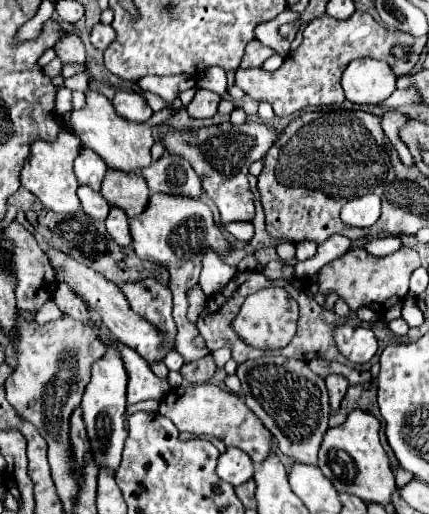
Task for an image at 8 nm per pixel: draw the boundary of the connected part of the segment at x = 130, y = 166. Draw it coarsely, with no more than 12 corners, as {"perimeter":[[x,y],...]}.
{"perimeter":[[100,92],[70,120],[82,146],[108,168],[132,174],[150,166],[152,128],[116,114]]}

